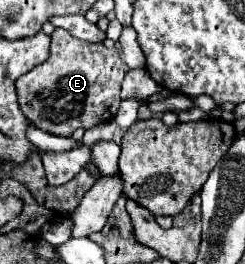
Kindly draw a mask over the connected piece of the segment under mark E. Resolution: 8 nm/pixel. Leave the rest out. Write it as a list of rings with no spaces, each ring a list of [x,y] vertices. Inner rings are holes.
[[[58,27],[52,33],[50,57],[26,75],[16,79],[18,103],[24,117],[34,127],[52,135],[72,137],[72,133],[80,127],[92,129],[100,123],[114,119],[120,105],[120,85],[126,71],[128,65],[122,61],[116,47],[108,49],[104,43],[80,41],[74,35],[70,35],[70,31]],[[42,93],[48,93],[44,101]]]

